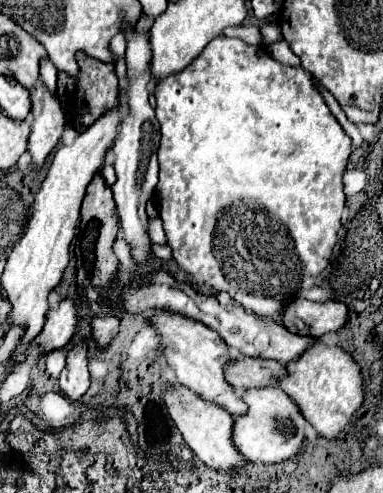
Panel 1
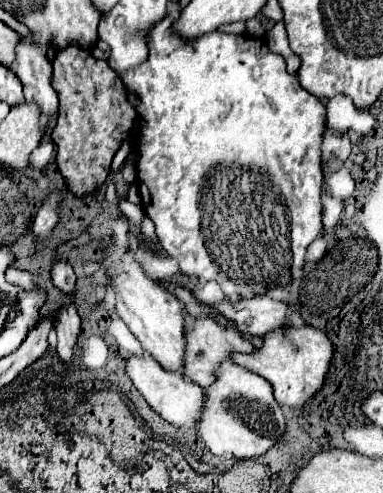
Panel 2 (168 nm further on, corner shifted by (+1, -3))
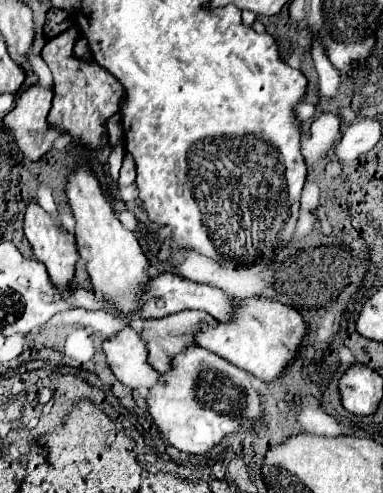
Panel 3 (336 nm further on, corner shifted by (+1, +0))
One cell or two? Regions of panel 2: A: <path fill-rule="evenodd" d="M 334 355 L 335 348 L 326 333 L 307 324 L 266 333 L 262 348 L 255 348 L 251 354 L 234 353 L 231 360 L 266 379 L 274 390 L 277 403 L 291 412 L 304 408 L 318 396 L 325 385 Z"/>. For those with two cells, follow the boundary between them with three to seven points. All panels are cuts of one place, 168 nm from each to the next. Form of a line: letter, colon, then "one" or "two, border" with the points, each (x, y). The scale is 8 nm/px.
A: one

